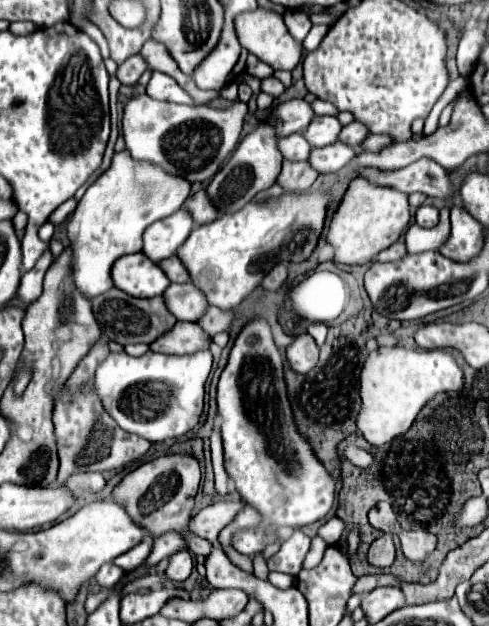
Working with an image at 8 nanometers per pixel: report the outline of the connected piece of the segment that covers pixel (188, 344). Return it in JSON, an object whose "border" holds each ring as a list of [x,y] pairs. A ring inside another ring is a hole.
{"border":[[[178,323],[166,337],[158,337],[154,345],[150,345],[156,353],[168,353],[168,355],[190,355],[208,349],[212,343],[212,337],[196,323]]]}

